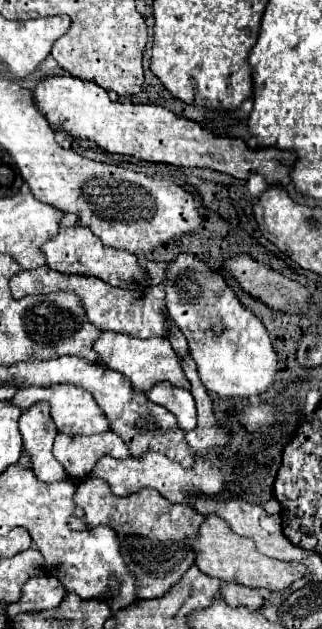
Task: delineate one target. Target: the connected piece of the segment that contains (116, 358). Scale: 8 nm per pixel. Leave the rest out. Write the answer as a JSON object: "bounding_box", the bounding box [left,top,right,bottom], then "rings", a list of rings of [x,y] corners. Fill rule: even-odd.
{"bounding_box":[93,332,191,392],"rings":[[[101,332],[101,336],[93,342],[93,350],[99,356],[99,364],[107,370],[117,370],[123,376],[127,376],[131,380],[135,392],[147,392],[153,384],[163,382],[163,380],[171,382],[177,388],[181,386],[181,382],[183,382],[181,388],[185,388],[185,390],[191,388],[189,380],[185,378],[185,372],[181,370],[179,356],[175,354],[175,350],[171,348],[167,338],[141,340],[141,338],[133,338],[133,336],[117,334],[117,332]]]}

